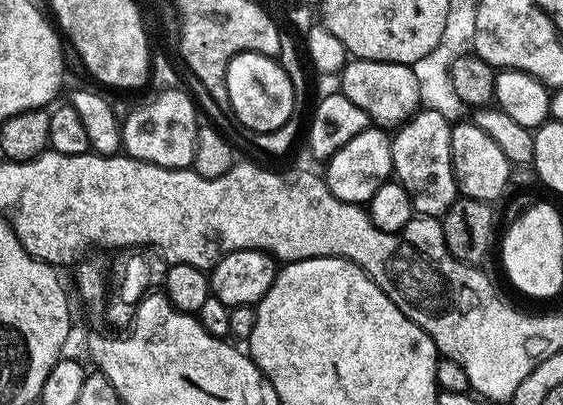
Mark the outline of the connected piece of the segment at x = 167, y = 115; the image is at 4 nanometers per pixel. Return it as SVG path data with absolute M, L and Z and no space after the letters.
M166 88L166 97L151 97L147 106L138 106L121 119L122 150L141 162L163 166L166 170L184 170L194 165L196 136L200 125L200 110L185 89Z

